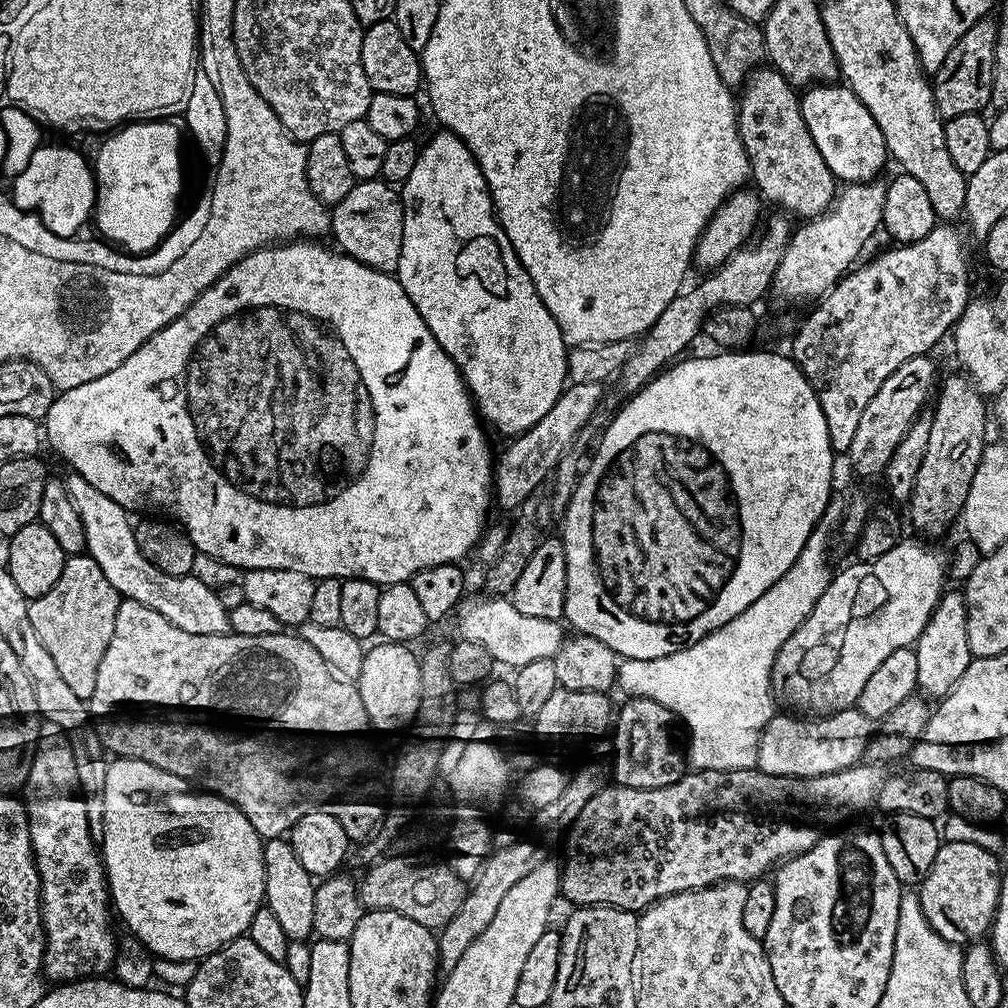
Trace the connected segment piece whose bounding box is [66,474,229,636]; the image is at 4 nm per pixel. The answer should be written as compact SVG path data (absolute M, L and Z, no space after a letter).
M72 474L69 477L66 480L68 497L74 502L82 518L87 555L92 556L102 568L107 581L123 599L142 602L142 606L158 610L162 618L174 622L174 626L178 626L178 630L186 630L186 634L222 636L229 631L228 611L222 606L222 602L218 602L216 589L206 586L206 582L198 582L198 578L191 575L171 576L158 570L158 566L151 564L142 554L133 521L128 521L129 513L126 509L118 502L106 498L102 490L90 486L90 482L80 476Z

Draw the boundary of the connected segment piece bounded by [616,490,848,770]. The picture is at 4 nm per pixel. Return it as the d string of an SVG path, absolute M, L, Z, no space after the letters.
M840 490L833 491L831 498L827 502L826 510L822 514L822 518L816 524L815 530L810 534L810 538L806 542L802 554L798 554L794 566L790 566L790 570L786 570L786 574L782 578L778 578L778 582L774 582L774 586L770 586L770 590L766 590L766 594L762 594L762 598L758 598L758 602L750 602L750 606L746 606L746 610L742 610L742 614L738 614L737 618L730 618L730 622L726 622L726 626L714 630L709 636L699 640L697 644L691 644L689 648L683 648L674 654L666 654L662 658L650 658L649 660L621 659L619 661L616 670L616 688L619 689L619 691L624 691L625 693L623 695L625 697L645 696L669 708L679 719L680 716L684 719L684 724L688 727L689 734L692 735L692 745L689 746L688 752L686 748L686 760L693 769L746 770L747 768L756 767L760 736L764 733L764 728L770 722L772 715L774 715L774 701L772 699L772 667L774 666L774 658L778 654L782 642L786 642L786 638L790 638L790 634L794 634L794 630L798 630L798 626L802 626L802 622L810 614L810 610L814 610L818 598L822 598L826 586L832 580L834 575L833 569L828 569L828 532L834 531L835 528L837 531L837 529L841 527L842 521L847 515L847 509L848 501L846 502L845 496L840 493Z

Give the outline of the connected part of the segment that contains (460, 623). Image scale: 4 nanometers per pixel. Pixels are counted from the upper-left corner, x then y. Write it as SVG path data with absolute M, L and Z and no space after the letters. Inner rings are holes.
M471 596L461 600L454 613L456 628L460 631L459 639L478 642L478 646L483 646L497 665L505 664L509 670L515 670L530 662L550 660L564 645L566 631L560 620L529 618L527 614L518 614L508 598Z

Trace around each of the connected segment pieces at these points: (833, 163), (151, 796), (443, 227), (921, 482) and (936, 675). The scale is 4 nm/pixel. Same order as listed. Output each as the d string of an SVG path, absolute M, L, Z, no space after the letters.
M839 83L818 84L807 89L808 93L800 96L802 118L806 122L806 130L810 130L810 138L814 138L814 146L818 146L818 154L826 158L826 166L836 175L837 181L845 185L866 184L881 174L884 163L889 163L888 147L882 138L882 130L878 130L878 122L870 118L870 110L862 106L860 99L852 93L852 89Z
M116 758L109 763L104 791L102 859L115 915L120 915L125 926L132 931L129 933L139 940L153 957L161 960L205 960L222 946L245 935L250 926L250 918L254 918L254 914L264 904L264 840L254 830L254 826L250 826L250 818L246 818L246 814L242 814L242 810L232 805L229 800L207 790L197 790L190 786L187 780L178 778L150 762Z
M440 130L437 136L432 136L428 140L428 145L423 145L418 154L418 162L414 162L414 171L410 173L410 178L402 186L402 199L404 202L404 225L402 226L402 258L398 258L398 270L395 277L399 280L402 290L414 302L418 314L422 314L422 322L434 334L436 341L446 350L446 354L456 363L460 369L460 374L464 378L464 384L468 387L472 397L472 403L476 405L476 411L489 425L493 424L502 435L507 438L515 438L521 432L530 430L548 411L554 402L564 393L566 381L568 380L567 358L569 345L564 343L564 335L554 322L550 310L546 310L544 297L538 294L530 274L522 266L510 238L502 230L499 220L496 219L496 210L492 195L488 192L488 183L474 158L474 154L464 143L462 138L458 138L453 132Z
M967 375L943 377L935 397L936 409L930 412L930 442L926 446L926 458L918 469L911 500L907 501L908 516L924 538L940 536L961 515L966 494L970 494L970 482L974 482L974 470L984 453L986 437L984 427L990 424L990 408L985 397Z
M945 591L934 606L932 617L926 622L922 634L916 640L914 651L918 658L917 689L925 697L943 698L952 689L954 682L962 678L966 666L970 666L974 658L970 642L966 642L966 602L963 591Z

